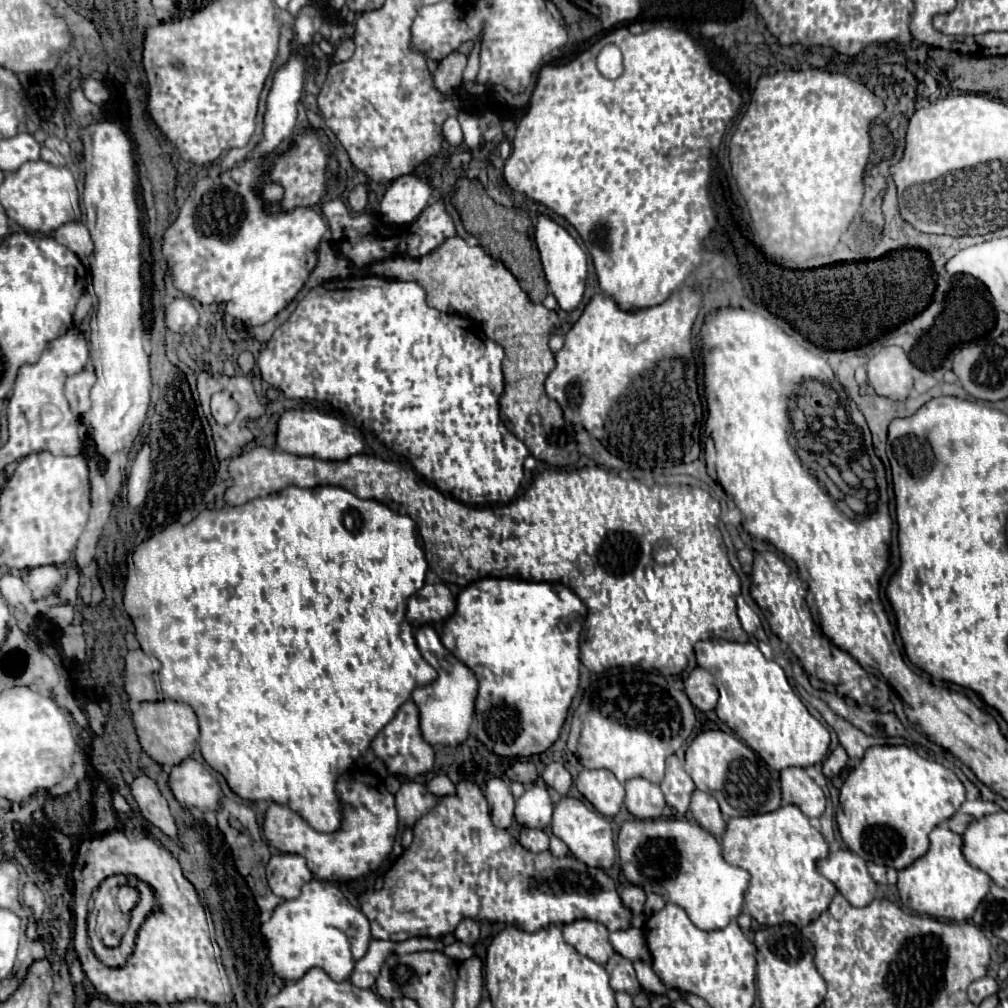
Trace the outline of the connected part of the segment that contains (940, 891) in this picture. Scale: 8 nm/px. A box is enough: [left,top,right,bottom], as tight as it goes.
[896,825,990,923]

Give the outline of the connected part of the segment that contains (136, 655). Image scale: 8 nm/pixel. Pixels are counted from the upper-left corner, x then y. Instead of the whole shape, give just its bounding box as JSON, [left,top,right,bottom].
[124,649,158,701]

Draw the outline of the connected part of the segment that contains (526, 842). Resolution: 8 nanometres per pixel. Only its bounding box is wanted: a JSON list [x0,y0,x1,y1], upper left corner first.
[520,827,548,853]

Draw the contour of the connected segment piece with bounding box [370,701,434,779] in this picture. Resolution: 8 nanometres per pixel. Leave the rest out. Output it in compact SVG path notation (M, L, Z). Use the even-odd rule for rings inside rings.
M406 701L398 713L394 715L394 719L374 737L372 741L372 751L374 755L388 767L390 773L398 775L398 777L416 777L422 775L426 771L432 769L434 765L434 749L422 739L420 735L420 727L418 727L418 709L414 709L414 701Z

